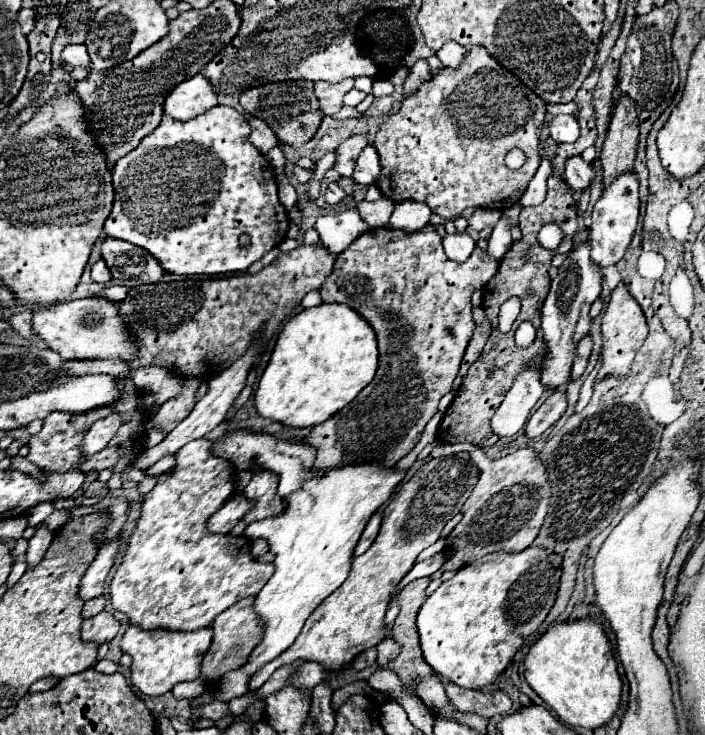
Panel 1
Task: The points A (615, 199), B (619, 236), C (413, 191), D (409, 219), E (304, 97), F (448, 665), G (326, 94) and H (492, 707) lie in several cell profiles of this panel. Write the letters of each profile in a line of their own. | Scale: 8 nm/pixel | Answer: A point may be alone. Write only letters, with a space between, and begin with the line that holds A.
A B
C
D
E
F
G
H

